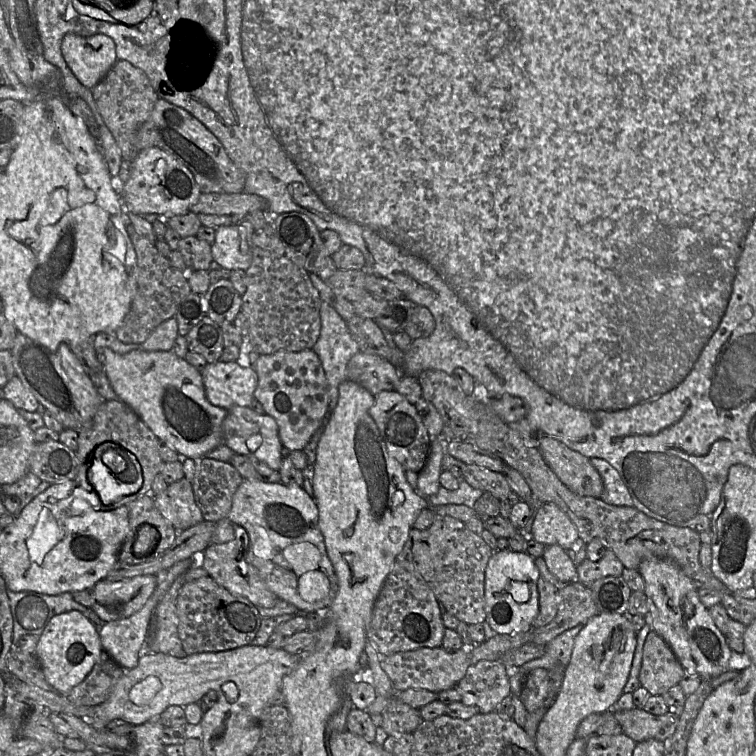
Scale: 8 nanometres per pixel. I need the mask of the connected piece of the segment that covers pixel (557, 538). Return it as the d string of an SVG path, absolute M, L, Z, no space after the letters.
M550 502L538 504L535 509L532 539L545 546L558 545L564 550L573 548L580 541L577 528L559 506Z

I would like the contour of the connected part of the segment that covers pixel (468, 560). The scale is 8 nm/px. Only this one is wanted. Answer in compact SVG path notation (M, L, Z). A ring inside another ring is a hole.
M436 515L432 525L425 530L412 528L408 539L396 558L396 562L421 579L434 593L446 611L468 625L486 621L484 578L487 563L493 550L480 535L469 530L465 522L448 515Z

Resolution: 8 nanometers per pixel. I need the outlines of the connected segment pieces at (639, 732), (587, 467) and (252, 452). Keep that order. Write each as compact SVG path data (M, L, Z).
M642 708L615 711L613 715L620 724L622 733L636 743L649 739L664 742L674 734L679 722L679 717L670 711L664 715L653 715Z
M548 435L541 437L538 449L547 465L571 491L600 498L603 481L589 458Z
M233 406L227 411L222 424L223 444L236 454L255 457L271 469L279 471L283 460L283 445L275 419L268 414L257 414L249 407Z

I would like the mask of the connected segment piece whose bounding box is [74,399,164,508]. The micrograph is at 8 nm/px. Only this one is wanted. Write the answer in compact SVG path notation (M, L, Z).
M119 399L104 400L98 407L91 422L78 430L78 448L75 451L75 455L78 461L78 472L74 481L78 486L81 486L85 490L92 489L89 480L90 464L93 459L93 453L96 447L100 444L104 442L115 442L119 444L124 450L128 450L137 458L142 469L143 484L136 493L119 497L113 503L105 507L109 508L128 505L130 502L139 497L150 495L153 480L160 472L162 463L164 463L159 455L158 441L159 439L151 431L151 429L127 404Z

